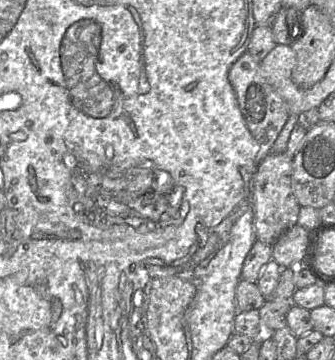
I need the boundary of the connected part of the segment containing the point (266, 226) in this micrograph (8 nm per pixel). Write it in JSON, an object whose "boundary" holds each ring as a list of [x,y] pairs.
{"boundary":[[[269,153],[258,165],[252,180],[252,203],[257,240],[273,245],[289,228],[297,224],[300,204],[292,190],[292,158],[286,153]]]}

